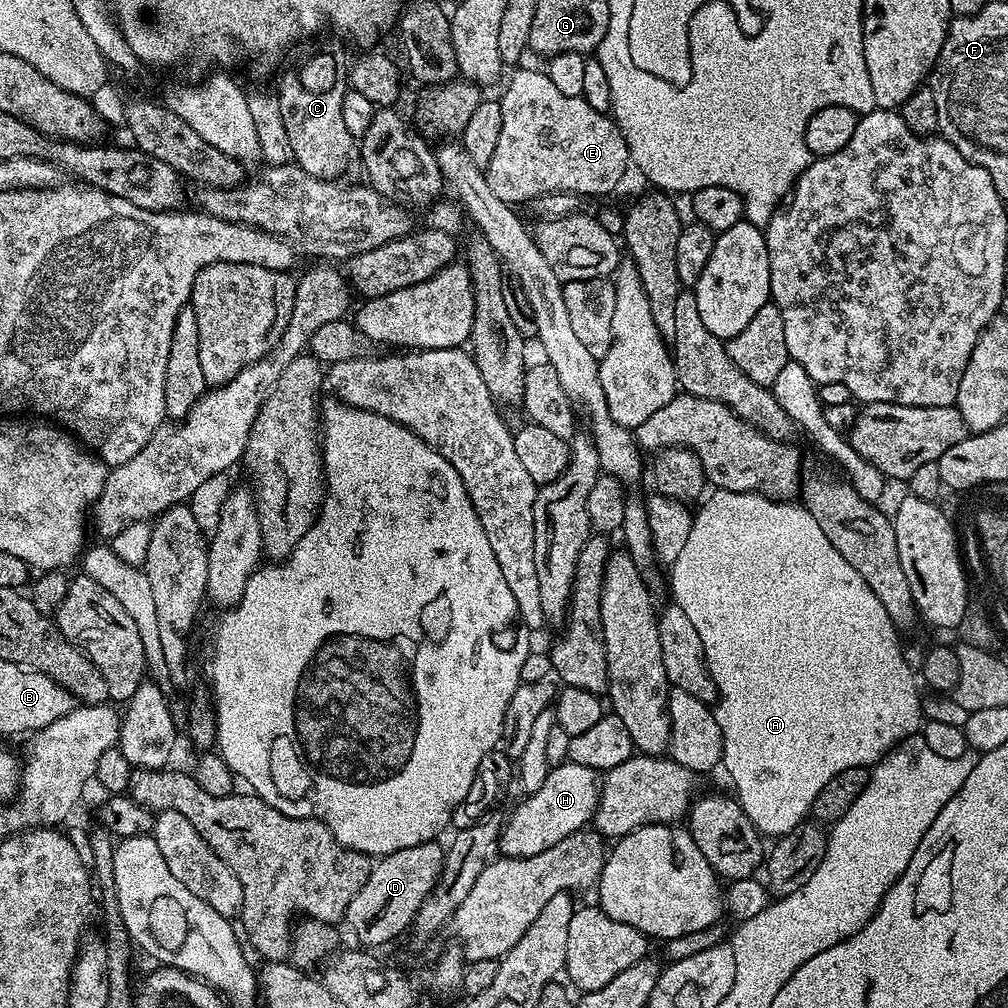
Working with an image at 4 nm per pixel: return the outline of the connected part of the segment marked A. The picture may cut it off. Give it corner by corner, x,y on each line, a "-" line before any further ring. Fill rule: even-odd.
716,490
711,494
712,497
709,495
699,505
700,512
698,508
693,515
686,546
682,546
682,554
678,554
678,558
670,565
671,599
682,606
682,610
686,610
686,618
690,618
694,630
698,630
698,638
704,647
704,662
716,684
714,711
718,730
722,730
722,768
723,771
728,771
728,776
736,787
735,799
739,800
741,810
761,834
779,838
805,823
806,817
811,813
814,798
818,798
822,786
826,786
830,778
842,774
842,770
875,765
876,761
892,751
900,741
921,731
922,692
916,689
917,673
913,665
912,668
908,665
908,660
900,649
901,633
890,614
886,614
886,606
882,606
874,590
870,590
870,586
862,582
862,574
858,574
858,570
854,570
854,566
850,566
850,562
846,562
846,558
842,558
842,554
834,550
834,546
830,546
830,538
822,534
818,522
814,522
814,514
806,511
803,503
771,500
753,492

